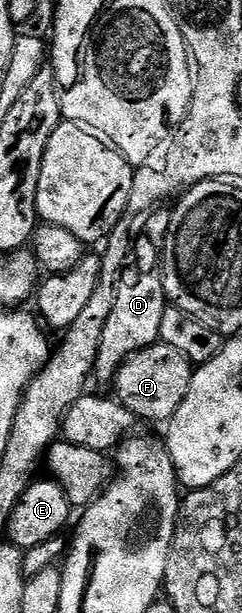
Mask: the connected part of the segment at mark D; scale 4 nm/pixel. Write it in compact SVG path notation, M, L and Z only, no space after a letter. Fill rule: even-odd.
M157 252L133 254L132 260L118 274L118 286L114 292L112 311L108 314L108 324L100 339L100 351L96 355L93 380L106 387L113 386L114 376L120 367L136 351L159 344L160 322L167 307L166 292L162 282L160 257Z

